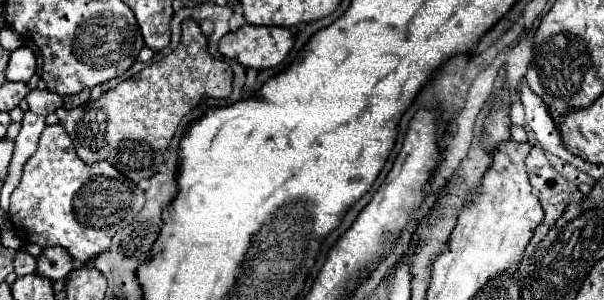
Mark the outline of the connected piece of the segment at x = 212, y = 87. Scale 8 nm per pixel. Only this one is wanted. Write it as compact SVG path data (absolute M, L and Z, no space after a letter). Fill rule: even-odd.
M183 20L183 36L175 52L111 88L99 100L57 116L63 116L59 122L85 164L107 160L129 180L139 182L159 172L157 168L165 162L165 152L181 118L203 98L227 98L231 94L231 82L231 66L209 54L207 36L199 24L195 20Z

